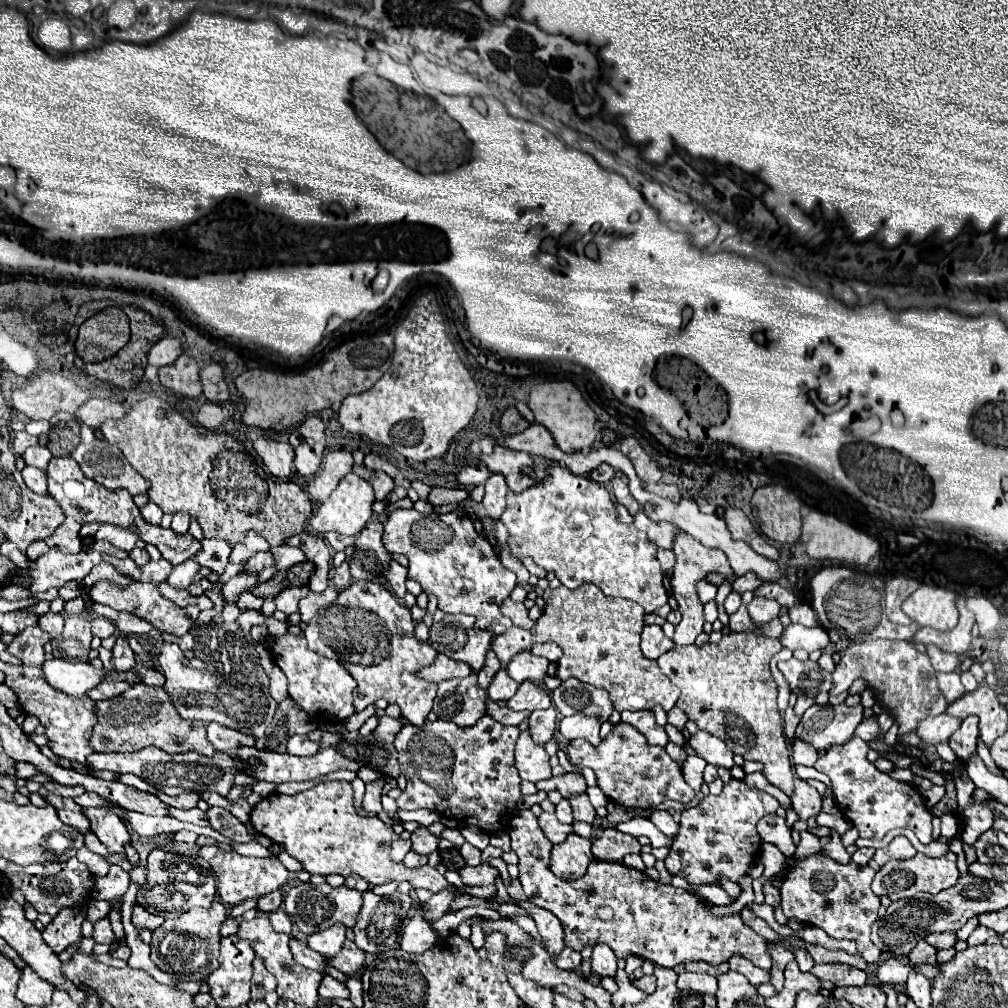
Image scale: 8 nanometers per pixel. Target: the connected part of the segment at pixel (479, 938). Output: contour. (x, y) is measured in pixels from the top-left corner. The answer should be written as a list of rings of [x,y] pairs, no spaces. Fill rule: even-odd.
[[[478,917],[472,926],[472,934],[470,937],[470,941],[474,948],[480,949],[485,942],[485,936],[482,932],[482,924],[483,919],[481,917]]]

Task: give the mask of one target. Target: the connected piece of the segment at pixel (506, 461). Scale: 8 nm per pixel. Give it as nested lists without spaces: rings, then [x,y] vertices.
[[[494,444],[494,452],[488,456],[476,456],[490,472],[498,472],[506,478],[506,484],[512,492],[522,492],[532,484],[538,484],[540,472],[536,470],[534,460],[526,452],[516,452],[506,446]]]

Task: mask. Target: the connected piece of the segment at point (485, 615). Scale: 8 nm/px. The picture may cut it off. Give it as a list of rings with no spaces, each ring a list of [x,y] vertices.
[[[398,508],[398,510],[390,512],[390,516],[384,524],[382,542],[390,554],[404,554],[410,560],[410,566],[408,566],[410,578],[418,580],[426,592],[432,592],[438,598],[440,610],[444,610],[448,614],[458,614],[458,612],[472,614],[472,616],[476,616],[476,628],[490,630],[494,634],[502,634],[512,626],[512,620],[502,616],[500,604],[514,590],[516,574],[506,570],[500,564],[492,546],[482,536],[476,534],[470,516],[462,508],[456,508],[456,510],[452,510],[448,514],[440,514],[440,516],[438,514],[424,516],[424,514],[418,514],[414,508],[412,510]]]

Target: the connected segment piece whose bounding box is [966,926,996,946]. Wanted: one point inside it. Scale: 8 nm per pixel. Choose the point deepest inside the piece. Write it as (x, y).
(979, 935)

